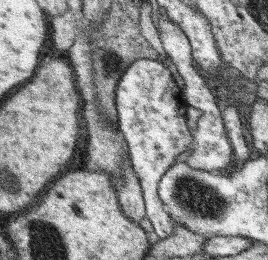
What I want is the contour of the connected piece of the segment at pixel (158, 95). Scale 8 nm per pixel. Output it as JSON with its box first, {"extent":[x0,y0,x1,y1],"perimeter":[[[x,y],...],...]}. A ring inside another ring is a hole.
{"extent":[118,60,194,241],"perimeter":[[[137,60],[127,68],[125,75],[122,76],[121,83],[118,84],[118,127],[125,135],[131,163],[143,186],[147,218],[154,228],[154,241],[168,238],[175,233],[175,222],[160,198],[159,184],[162,177],[176,164],[176,158],[188,151],[194,142],[194,135],[187,119],[189,115],[188,105],[182,88],[174,82],[172,72],[160,60]]]}

